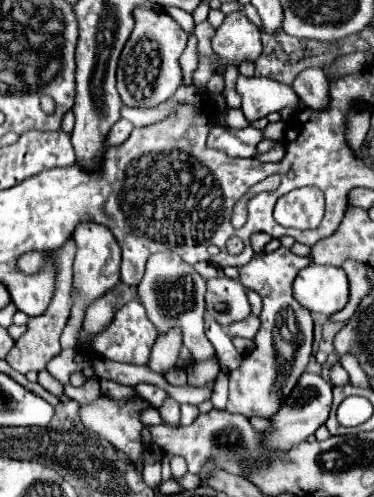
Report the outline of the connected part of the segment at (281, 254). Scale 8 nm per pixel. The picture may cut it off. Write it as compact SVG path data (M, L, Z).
M280 246L270 254L256 254L246 266L240 268L240 282L246 288L256 290L262 296L262 314L260 330L252 338L254 348L244 354L242 364L228 374L230 394L228 394L228 412L250 416L272 416L280 402L290 394L292 386L298 382L300 374L306 370L306 364L312 354L312 318L310 312L300 306L292 296L292 282L302 268L310 262L308 258L292 254L288 248Z

